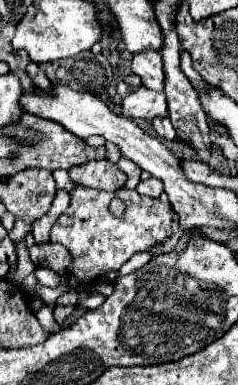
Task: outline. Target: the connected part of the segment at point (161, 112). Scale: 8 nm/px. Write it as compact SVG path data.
M139 87L123 101L123 115L143 121L153 121L155 117L169 117L165 93L147 91L145 87Z

